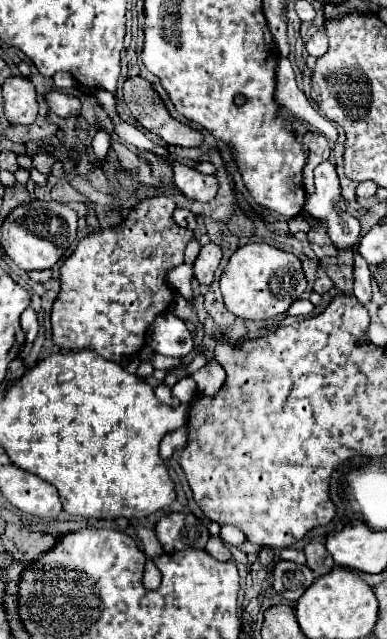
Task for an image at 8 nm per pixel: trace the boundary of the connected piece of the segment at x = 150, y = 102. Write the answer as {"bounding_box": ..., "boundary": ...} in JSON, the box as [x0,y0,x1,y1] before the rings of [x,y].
{"bounding_box":[122,75,204,147],"boundary":[[[140,75],[128,77],[122,87],[124,101],[130,107],[132,115],[140,125],[144,125],[150,133],[164,139],[168,145],[180,147],[198,147],[204,141],[202,131],[176,121],[160,95],[152,89],[152,83]]]}

